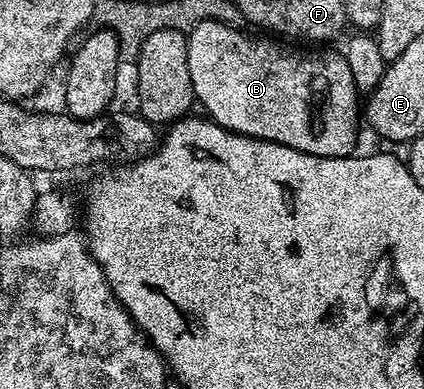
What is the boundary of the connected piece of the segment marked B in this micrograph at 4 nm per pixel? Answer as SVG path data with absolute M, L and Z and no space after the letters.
M205 20L187 32L187 70L191 70L191 86L196 103L205 107L204 115L232 132L291 146L307 154L350 155L357 144L359 93L344 55L340 51L325 52L329 50L286 46L273 38L260 40L259 37L248 36L240 30L240 27L223 21Z

